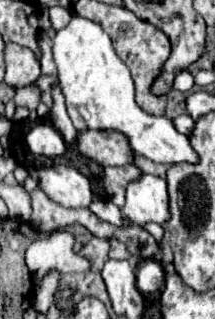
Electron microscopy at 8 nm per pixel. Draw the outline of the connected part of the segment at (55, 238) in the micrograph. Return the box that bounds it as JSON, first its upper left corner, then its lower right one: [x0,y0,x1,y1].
[27,230,91,285]

